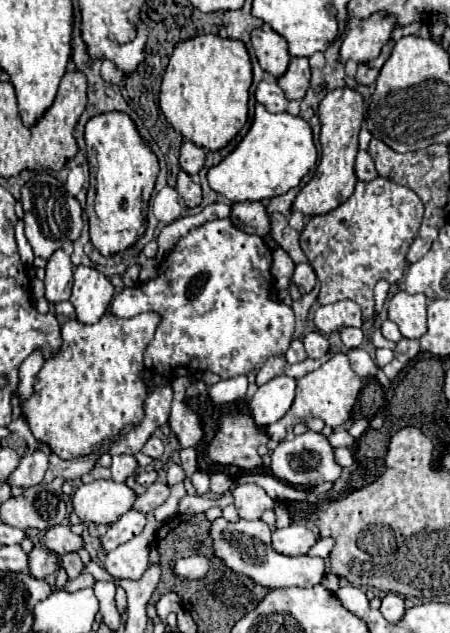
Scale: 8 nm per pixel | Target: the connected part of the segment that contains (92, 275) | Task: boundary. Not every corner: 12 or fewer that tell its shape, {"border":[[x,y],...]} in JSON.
{"border":[[77,266],[77,320],[95,324],[113,300],[113,284],[95,268]]}

